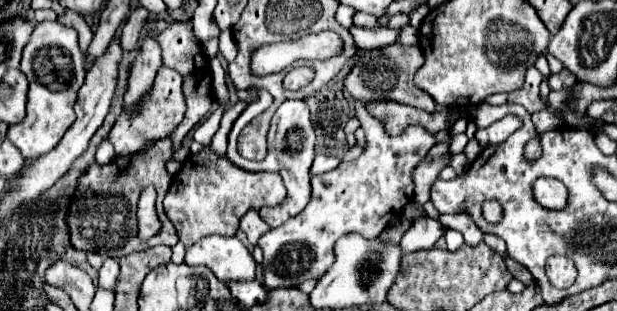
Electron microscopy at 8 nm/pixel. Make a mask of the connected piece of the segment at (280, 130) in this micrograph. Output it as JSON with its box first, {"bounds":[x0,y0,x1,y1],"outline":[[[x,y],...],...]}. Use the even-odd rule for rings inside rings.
{"bounds":[226,89,316,227],"outline":[[[256,89],[256,101],[248,105],[248,109],[238,117],[238,121],[234,123],[232,131],[230,131],[230,137],[228,137],[228,151],[226,151],[226,157],[246,169],[246,171],[276,171],[282,175],[284,179],[284,185],[288,189],[288,195],[286,195],[286,201],[282,205],[276,205],[276,207],[262,207],[260,209],[260,217],[270,225],[270,227],[280,227],[286,219],[298,215],[306,203],[310,201],[310,167],[312,167],[312,161],[314,161],[314,141],[316,141],[316,135],[314,135],[314,125],[310,121],[310,109],[304,101],[284,101],[284,105],[274,113],[272,117],[272,123],[270,123],[270,141],[268,141],[268,153],[264,157],[264,161],[250,161],[250,159],[242,159],[242,155],[238,153],[236,149],[236,139],[238,139],[238,133],[242,131],[242,127],[246,127],[250,123],[250,119],[254,119],[256,115],[260,115],[260,111],[266,111],[266,103],[270,103],[270,95],[264,91],[264,89]]]}

